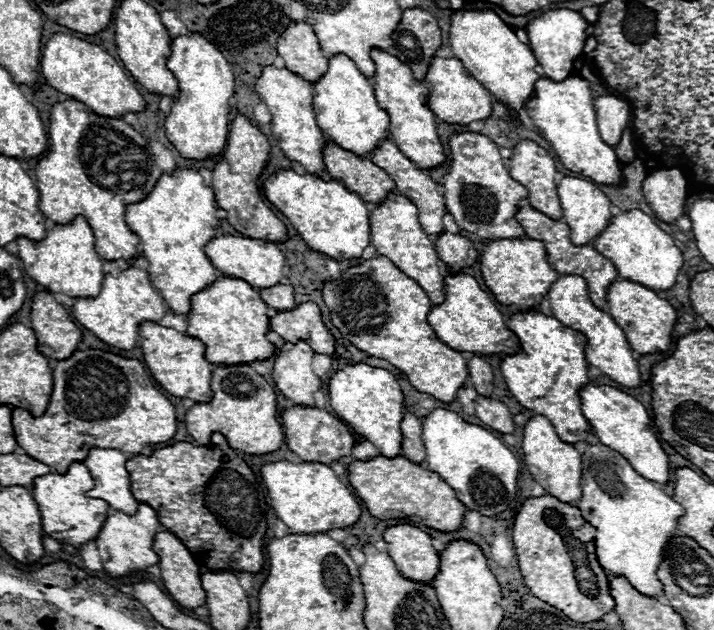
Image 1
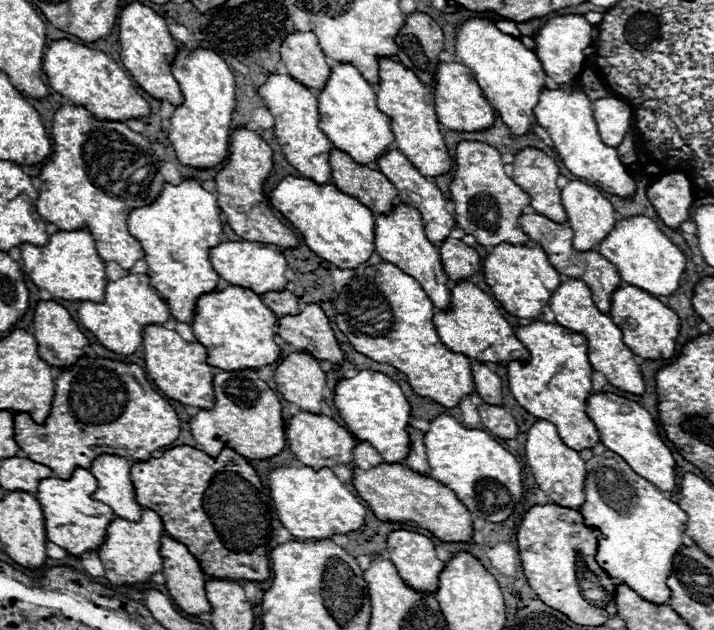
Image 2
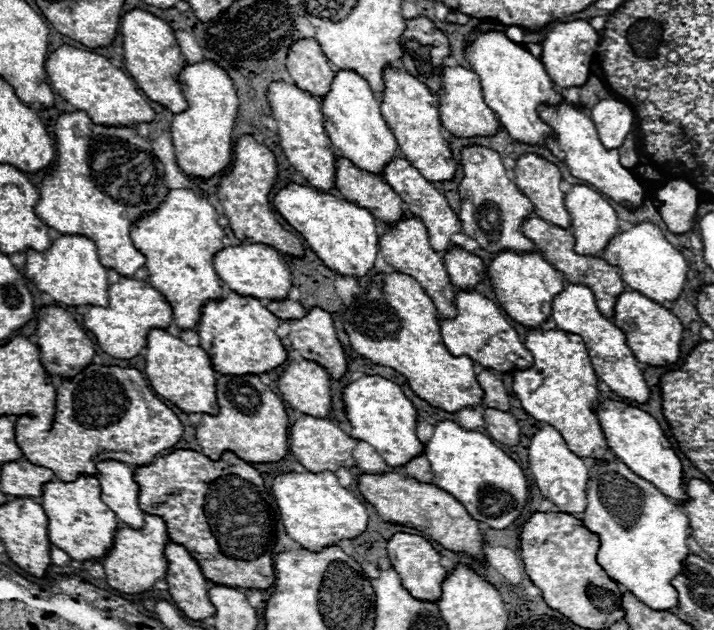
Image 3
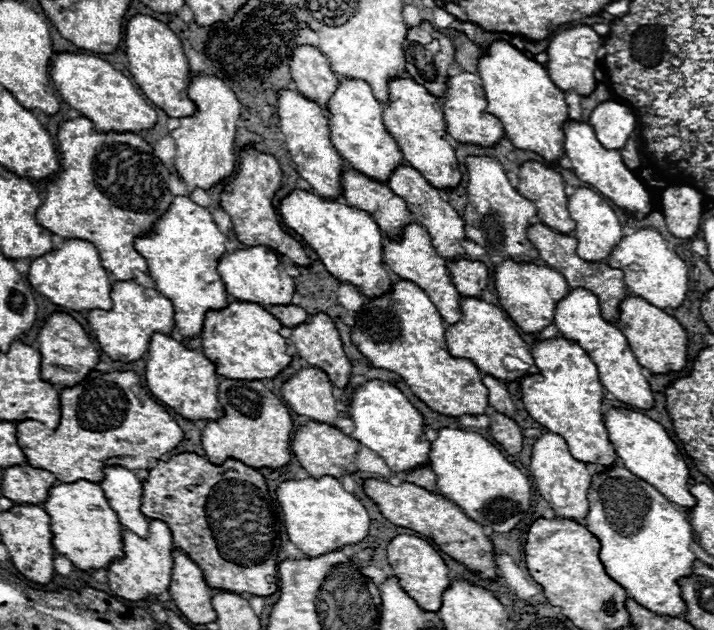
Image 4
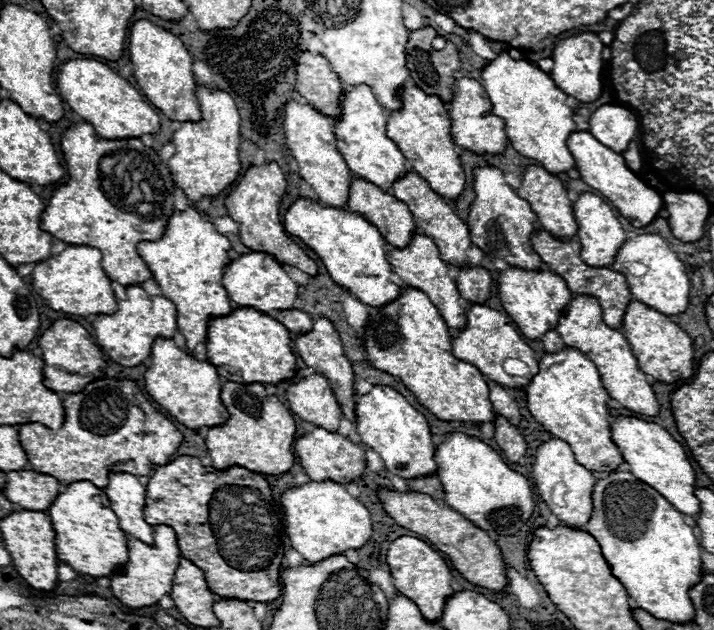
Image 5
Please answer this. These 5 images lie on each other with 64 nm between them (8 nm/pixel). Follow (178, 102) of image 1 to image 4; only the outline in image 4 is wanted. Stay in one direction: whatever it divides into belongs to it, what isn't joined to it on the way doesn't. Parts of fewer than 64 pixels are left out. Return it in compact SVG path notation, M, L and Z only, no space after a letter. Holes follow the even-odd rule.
M202 72L190 74L188 98L196 104L196 112L192 116L180 118L180 126L170 132L176 142L174 168L186 182L188 192L192 192L196 186L208 190L236 170L234 136L236 122L240 120L240 102L222 78L216 74L206 76Z

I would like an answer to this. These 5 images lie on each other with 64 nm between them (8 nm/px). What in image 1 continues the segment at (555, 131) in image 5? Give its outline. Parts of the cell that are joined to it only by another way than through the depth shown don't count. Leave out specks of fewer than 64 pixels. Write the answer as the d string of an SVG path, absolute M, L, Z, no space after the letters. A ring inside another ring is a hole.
M488 8L456 10L450 16L450 48L456 58L462 60L464 68L480 80L494 98L504 102L512 112L520 110L532 92L532 84L540 78L540 64L536 62L528 44L522 44L510 26Z

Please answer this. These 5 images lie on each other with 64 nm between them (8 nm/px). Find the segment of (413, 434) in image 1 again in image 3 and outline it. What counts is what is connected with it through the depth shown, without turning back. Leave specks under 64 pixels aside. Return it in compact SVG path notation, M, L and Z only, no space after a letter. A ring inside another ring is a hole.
M424 452L420 456L412 458L408 464L400 466L398 472L400 474L408 474L408 476L420 480L420 482L432 482L432 470L430 470L430 464L428 464Z

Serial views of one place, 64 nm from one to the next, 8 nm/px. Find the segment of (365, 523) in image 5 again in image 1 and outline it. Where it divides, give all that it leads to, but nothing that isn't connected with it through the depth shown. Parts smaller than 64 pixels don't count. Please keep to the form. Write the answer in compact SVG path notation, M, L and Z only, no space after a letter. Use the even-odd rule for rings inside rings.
M268 462L260 466L260 476L272 498L270 506L290 532L326 532L330 528L344 528L354 524L360 516L360 504L352 492L340 482L330 466L322 462Z

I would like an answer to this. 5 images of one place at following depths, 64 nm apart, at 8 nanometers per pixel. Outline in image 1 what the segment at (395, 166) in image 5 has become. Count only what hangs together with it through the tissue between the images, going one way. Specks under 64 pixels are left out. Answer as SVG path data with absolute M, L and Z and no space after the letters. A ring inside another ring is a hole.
M334 54L328 58L328 70L324 72L324 76L320 80L316 80L312 84L314 88L314 114L316 120L322 128L322 132L326 136L332 136L338 144L344 144L344 148L352 148L352 152L364 152L364 156L368 156L384 138L390 138L388 126L390 126L390 118L388 114L378 106L376 98L374 98L374 88L370 84L370 80L358 70L358 66L354 64L354 60L350 60L344 54Z

